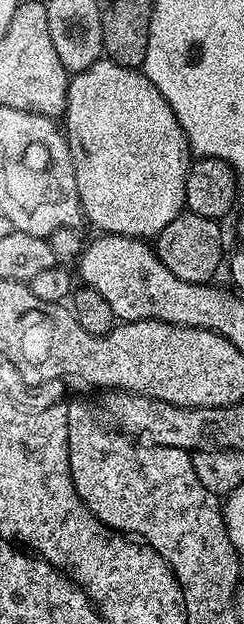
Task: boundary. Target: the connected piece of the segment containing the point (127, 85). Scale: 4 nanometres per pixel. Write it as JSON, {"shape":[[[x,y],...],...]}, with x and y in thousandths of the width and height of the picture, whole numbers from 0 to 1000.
{"shape":[[[418,93],[357,112],[287,127],[275,170],[258,181],[258,213],[303,256],[307,288],[344,351],[381,357],[402,373],[639,381],[758,333],[766,279],[783,261],[775,229],[717,176],[635,144],[590,114],[488,106],[463,96]]]}

